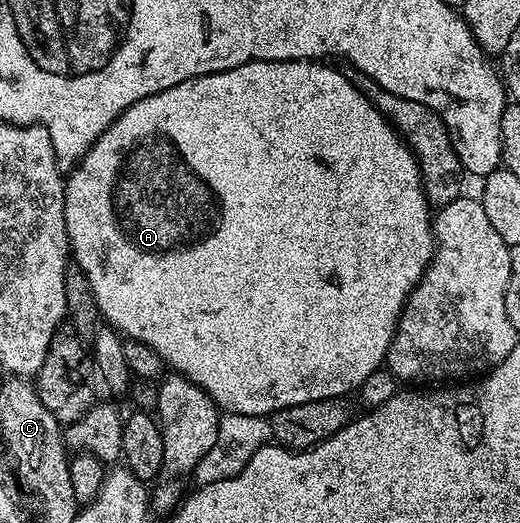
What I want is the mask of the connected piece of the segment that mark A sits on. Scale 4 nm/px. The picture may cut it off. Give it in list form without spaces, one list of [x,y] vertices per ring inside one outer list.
[[[319,60],[307,61],[251,61],[221,73],[211,73],[205,77],[192,77],[189,81],[178,83],[161,93],[150,95],[138,103],[134,103],[123,115],[112,124],[86,151],[86,155],[77,163],[76,168],[67,174],[64,183],[64,218],[68,232],[68,248],[70,257],[86,275],[94,299],[97,301],[99,316],[111,325],[117,333],[129,341],[140,341],[150,346],[169,370],[179,376],[190,379],[216,404],[217,409],[225,414],[258,416],[267,418],[286,407],[298,407],[298,403],[314,403],[325,401],[331,397],[348,397],[359,390],[363,381],[385,364],[388,347],[392,336],[396,334],[396,323],[412,290],[428,270],[434,252],[434,221],[428,211],[430,204],[424,195],[419,163],[407,142],[398,135],[393,124],[373,106],[362,91],[352,87],[340,74],[339,68],[331,69],[328,65],[320,65]]]

